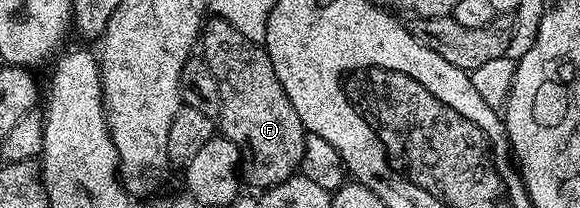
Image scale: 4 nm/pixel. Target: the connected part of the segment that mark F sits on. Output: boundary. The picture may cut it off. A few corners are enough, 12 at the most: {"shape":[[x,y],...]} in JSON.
{"shape":[[218,16],[203,59],[243,184],[297,176],[306,130],[267,49]]}

